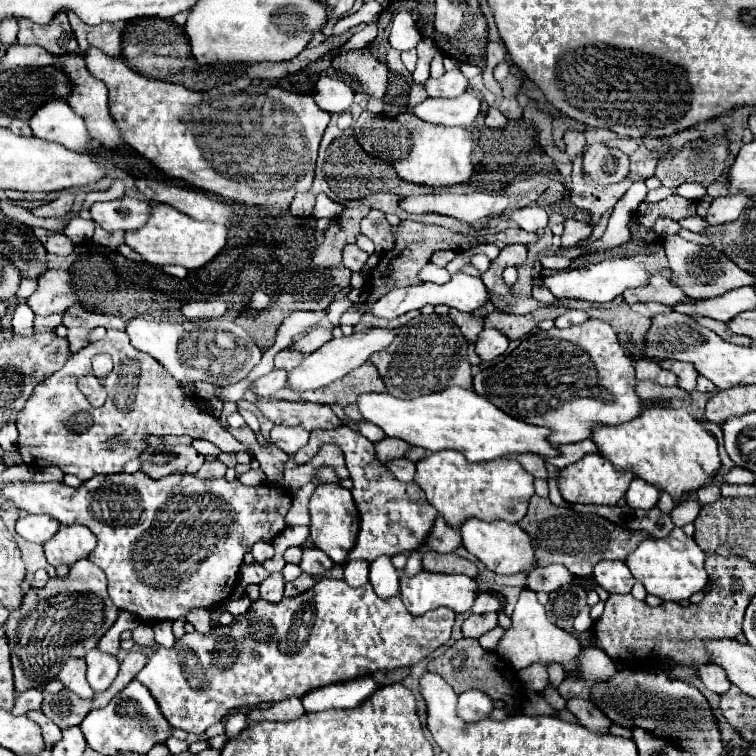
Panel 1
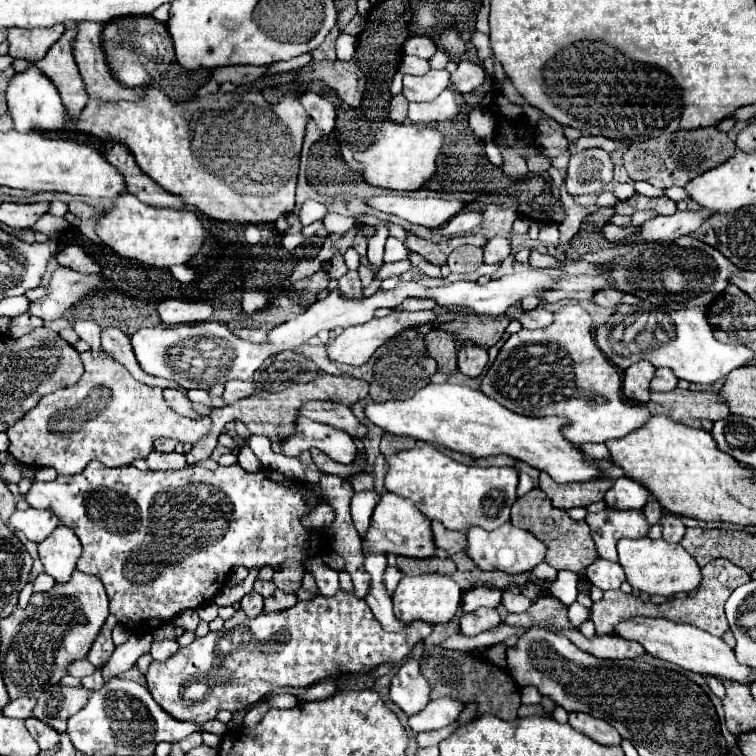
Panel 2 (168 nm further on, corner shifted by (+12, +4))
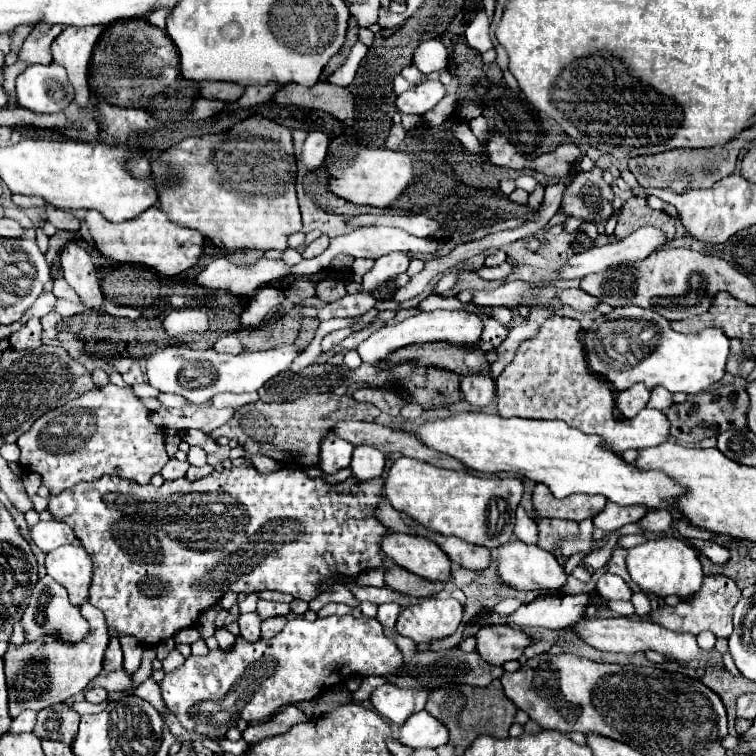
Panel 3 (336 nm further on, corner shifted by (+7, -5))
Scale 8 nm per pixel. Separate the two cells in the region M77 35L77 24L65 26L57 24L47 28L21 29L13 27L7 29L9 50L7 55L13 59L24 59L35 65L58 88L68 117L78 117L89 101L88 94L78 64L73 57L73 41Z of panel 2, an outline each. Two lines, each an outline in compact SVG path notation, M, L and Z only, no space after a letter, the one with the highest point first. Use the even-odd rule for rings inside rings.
M63 24L47 28L7 29L7 41L9 41L7 55L13 59L28 60L30 63L40 61L66 29L67 26Z
M77 24L67 26L44 58L32 63L56 85L68 117L80 116L89 101L78 64L73 57L73 41L76 35Z

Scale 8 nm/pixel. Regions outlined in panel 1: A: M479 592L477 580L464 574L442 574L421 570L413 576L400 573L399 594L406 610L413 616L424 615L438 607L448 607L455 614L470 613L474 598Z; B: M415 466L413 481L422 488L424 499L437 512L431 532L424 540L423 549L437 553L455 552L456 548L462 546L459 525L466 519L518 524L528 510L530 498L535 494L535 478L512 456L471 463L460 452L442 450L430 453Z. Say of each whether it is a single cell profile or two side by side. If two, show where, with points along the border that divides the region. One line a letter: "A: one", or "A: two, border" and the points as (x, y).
A: one
B: two, border (437, 516), (441, 516), (449, 526), (458, 528)

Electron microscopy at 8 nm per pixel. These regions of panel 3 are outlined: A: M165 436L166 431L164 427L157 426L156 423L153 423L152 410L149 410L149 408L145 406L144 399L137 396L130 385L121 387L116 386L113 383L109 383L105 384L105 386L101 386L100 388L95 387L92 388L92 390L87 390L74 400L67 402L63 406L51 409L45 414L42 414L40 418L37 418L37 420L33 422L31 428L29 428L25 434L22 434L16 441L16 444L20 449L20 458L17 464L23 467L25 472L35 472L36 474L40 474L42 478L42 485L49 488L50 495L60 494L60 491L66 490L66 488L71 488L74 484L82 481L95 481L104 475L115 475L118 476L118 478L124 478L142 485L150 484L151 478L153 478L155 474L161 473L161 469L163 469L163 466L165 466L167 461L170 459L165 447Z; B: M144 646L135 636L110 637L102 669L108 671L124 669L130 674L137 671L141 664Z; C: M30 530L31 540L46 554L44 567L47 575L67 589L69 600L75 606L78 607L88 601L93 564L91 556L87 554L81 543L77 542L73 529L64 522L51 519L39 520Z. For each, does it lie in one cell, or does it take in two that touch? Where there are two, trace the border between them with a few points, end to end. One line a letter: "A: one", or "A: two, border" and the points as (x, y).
A: one
B: two, border (118, 637), (123, 656), (123, 668)
C: two, border (76, 542), (59, 545), (46, 555)

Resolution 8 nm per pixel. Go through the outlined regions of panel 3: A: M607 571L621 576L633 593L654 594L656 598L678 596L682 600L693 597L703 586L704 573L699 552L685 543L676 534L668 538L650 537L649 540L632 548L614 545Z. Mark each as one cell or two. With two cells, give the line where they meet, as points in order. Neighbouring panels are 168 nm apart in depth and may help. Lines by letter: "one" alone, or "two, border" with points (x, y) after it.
A: two, border (628, 550), (624, 560), (626, 570), (630, 579), (640, 590)

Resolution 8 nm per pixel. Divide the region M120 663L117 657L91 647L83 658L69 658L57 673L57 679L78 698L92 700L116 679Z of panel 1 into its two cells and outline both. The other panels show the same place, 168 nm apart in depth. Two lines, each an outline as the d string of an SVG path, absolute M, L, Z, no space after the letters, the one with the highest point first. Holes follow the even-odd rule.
M97 646L91 647L83 659L87 666L86 679L88 684L97 695L102 694L104 690L110 688L118 676L121 664L117 657L101 651Z
M69 658L57 673L57 679L78 698L92 700L97 693L90 687L86 679L87 666L83 658Z

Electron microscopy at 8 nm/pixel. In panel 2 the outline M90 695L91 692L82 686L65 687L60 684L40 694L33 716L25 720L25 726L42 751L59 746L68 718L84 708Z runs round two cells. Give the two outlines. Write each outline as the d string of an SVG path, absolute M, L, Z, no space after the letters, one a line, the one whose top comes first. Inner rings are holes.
M53 685L37 698L33 717L62 734L67 729L68 718L84 708L90 695L82 686Z
M31 716L25 720L26 729L30 732L30 735L38 742L42 751L50 751L57 748L60 744L60 733L57 733L55 729L42 723L36 717Z

